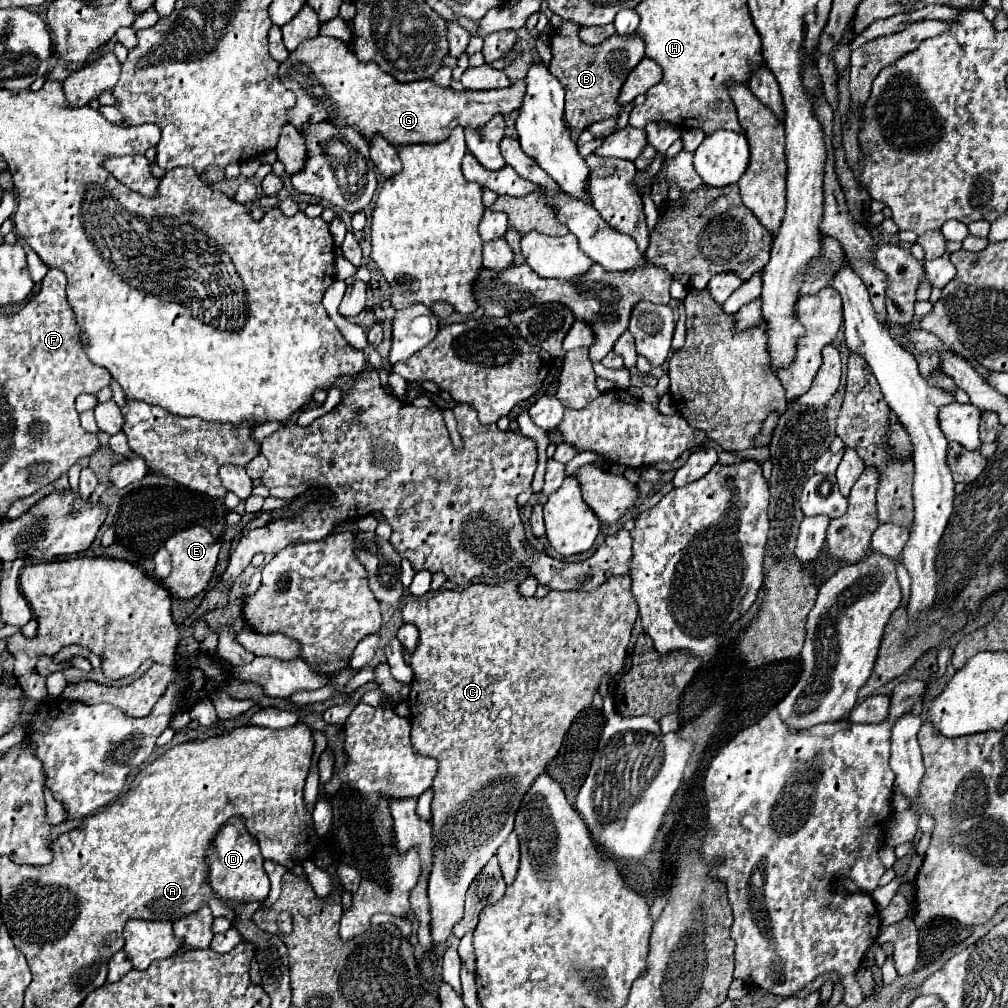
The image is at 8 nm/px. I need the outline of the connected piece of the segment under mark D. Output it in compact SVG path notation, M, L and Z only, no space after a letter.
M227 823L213 839L213 853L209 863L209 885L219 899L225 901L263 901L269 895L269 877L263 869L263 857L255 837L247 833L243 825Z

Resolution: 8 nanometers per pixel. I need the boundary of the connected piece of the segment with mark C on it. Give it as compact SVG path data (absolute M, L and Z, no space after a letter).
M611 577L609 581L605 581L601 587L597 587L595 591L549 591L547 597L543 599L523 599L517 595L517 587L513 583L505 583L505 585L469 585L463 591L435 591L431 597L427 599L413 599L407 601L403 605L403 621L405 623L413 623L419 629L419 647L411 657L411 667L413 667L413 685L411 685L411 693L407 697L409 703L409 719L411 719L411 743L413 749L417 753L429 755L433 759L437 759L439 763L439 771L433 779L433 803L431 803L431 827L433 827L433 843L435 843L435 859L433 859L433 871L429 877L429 901L431 901L431 935L433 935L433 951L425 953L423 959L423 967L421 973L425 975L425 979L433 979L435 977L435 969L437 969L437 949L445 947L447 937L451 935L451 929L457 921L461 921L463 917L463 901L465 901L465 893L469 889L469 885L473 883L473 879L477 877L477 873L489 863L489 859L497 853L499 845L509 837L509 833L513 831L513 821L515 821L515 813L525 797L525 793L529 791L529 785L533 785L537 775L543 775L547 765L555 759L555 755L561 749L563 737L569 731L571 723L575 721L575 717L585 711L587 707L591 707L593 695L601 685L601 679L607 677L615 677L623 671L625 667L625 657L627 657L627 647L629 647L629 639L631 639L631 629L635 625L637 619L637 603L631 595L631 577Z

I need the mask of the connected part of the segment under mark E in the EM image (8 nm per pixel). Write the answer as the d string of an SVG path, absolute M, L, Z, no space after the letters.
M191 527L191 529L183 529L183 531L175 533L173 537L169 537L165 547L171 553L171 563L173 563L169 577L161 581L165 585L165 589L169 589L179 599L193 599L201 591L205 591L213 577L215 565L217 565L221 541L217 537L213 537L205 527Z

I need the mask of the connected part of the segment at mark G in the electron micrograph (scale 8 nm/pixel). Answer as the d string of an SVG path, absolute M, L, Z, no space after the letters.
M323 35L303 41L289 59L279 65L279 77L297 95L295 107L289 109L289 121L297 129L321 121L337 123L339 127L347 123L353 125L367 143L375 135L381 135L393 147L413 143L435 145L445 141L455 127L481 129L493 115L507 115L521 109L521 97L525 97L523 81L489 91L453 91L435 85L431 79L399 83L389 73L381 71L375 61L363 63L349 45Z

